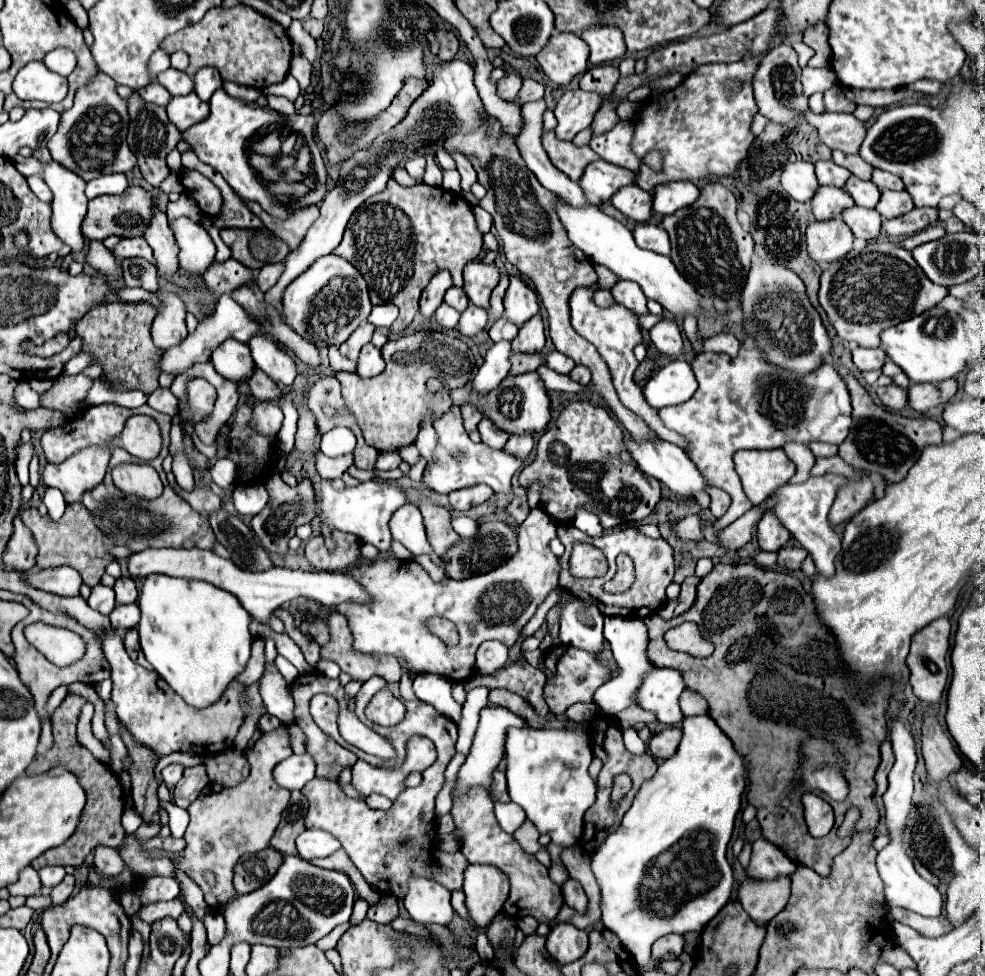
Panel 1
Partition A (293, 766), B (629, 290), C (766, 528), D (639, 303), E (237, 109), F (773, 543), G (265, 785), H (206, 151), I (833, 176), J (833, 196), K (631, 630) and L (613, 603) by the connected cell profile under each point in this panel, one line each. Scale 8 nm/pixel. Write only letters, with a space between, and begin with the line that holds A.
A
B D
C F
E H
G
I
J
K
L

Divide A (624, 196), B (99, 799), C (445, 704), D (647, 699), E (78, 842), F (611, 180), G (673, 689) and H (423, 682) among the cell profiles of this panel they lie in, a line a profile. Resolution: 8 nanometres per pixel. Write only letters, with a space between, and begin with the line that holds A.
A
B E
C H
D G
F

